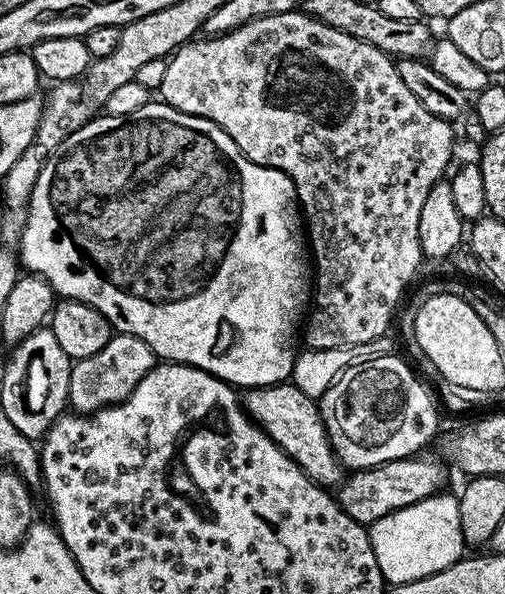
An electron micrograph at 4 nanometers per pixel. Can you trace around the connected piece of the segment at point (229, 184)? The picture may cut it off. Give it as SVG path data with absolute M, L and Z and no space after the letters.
M151 102L140 106L140 110L132 110L132 114L124 114L123 116L107 116L105 114L95 116L94 119L88 121L84 126L80 126L80 130L72 130L72 134L68 134L68 138L64 138L64 142L60 142L60 146L56 146L54 153L47 158L45 166L40 170L40 178L36 178L34 189L30 195L28 215L30 215L30 220L28 216L28 219L23 223L20 229L22 241L19 242L18 248L16 247L21 267L27 273L37 274L45 278L54 287L54 291L59 297L67 300L79 300L96 310L100 310L100 314L104 314L104 318L108 318L111 329L115 333L132 334L144 342L148 342L148 346L152 346L155 357L175 364L190 364L193 368L199 368L216 378L225 380L227 384L238 390L267 388L273 384L285 384L291 379L294 370L294 357L296 355L294 335L297 332L299 335L300 325L304 320L304 313L307 311L308 305L312 300L312 256L308 251L307 245L304 243L304 228L300 223L298 195L294 189L292 178L285 176L278 168L265 168L259 164L254 164L242 153L240 146L236 146L236 142L232 142L232 138L228 138L228 134L224 134L224 130L220 130L220 126L216 126L208 118L184 114L180 110L173 108L171 104L165 102Z

